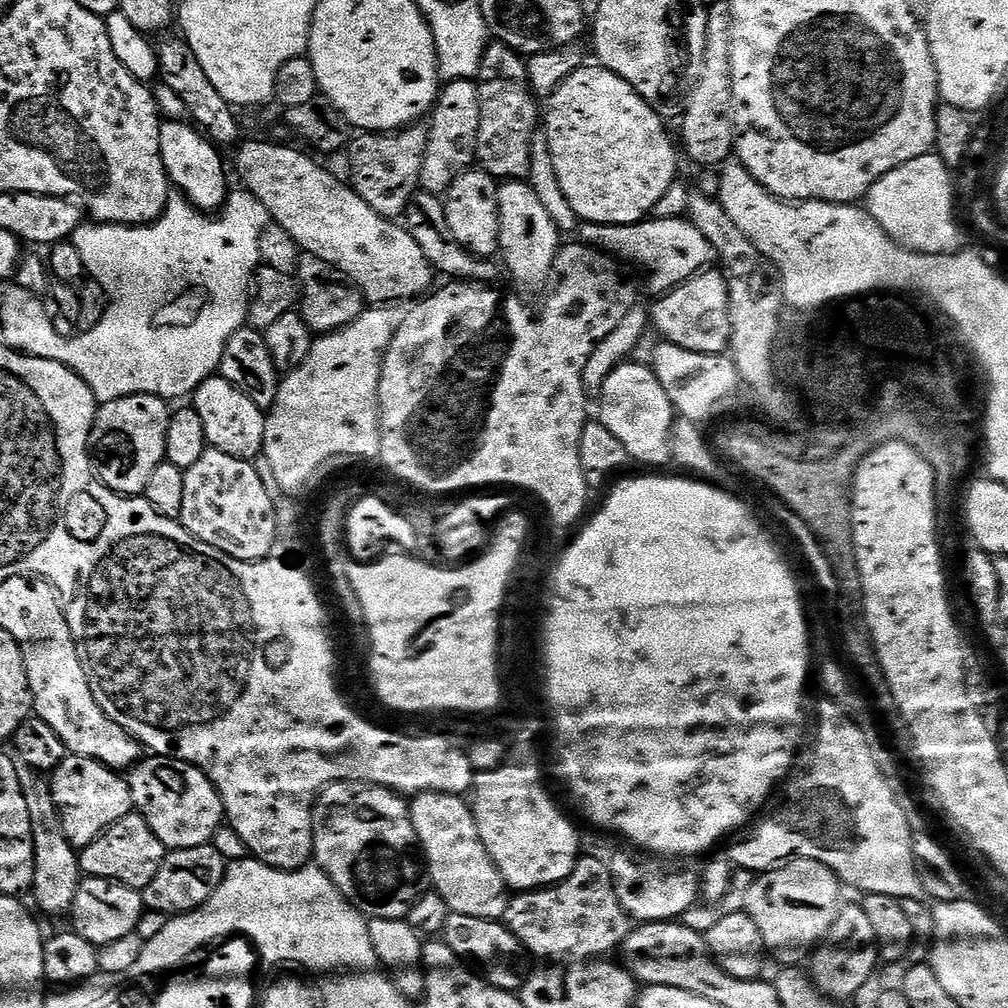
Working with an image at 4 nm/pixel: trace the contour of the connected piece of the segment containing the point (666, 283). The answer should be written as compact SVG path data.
M645 218L639 224L590 224L581 223L578 228L578 240L590 248L603 250L617 261L629 260L637 264L660 290L677 288L697 272L709 267L708 259L714 255L710 242L700 230L692 225L688 218L655 219Z

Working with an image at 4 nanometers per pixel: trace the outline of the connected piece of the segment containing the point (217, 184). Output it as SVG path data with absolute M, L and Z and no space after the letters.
M172 118L160 125L162 162L168 171L168 179L184 191L181 192L183 199L192 203L197 210L215 213L223 207L230 191L228 176L224 173L224 160L220 157L221 149L191 123L180 123L184 122Z

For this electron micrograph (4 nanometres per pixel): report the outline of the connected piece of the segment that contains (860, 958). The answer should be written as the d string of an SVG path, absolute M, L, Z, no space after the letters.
M859 903L841 907L834 926L830 926L826 939L811 953L812 968L810 975L816 989L837 1002L851 1001L866 986L868 979L877 975L876 964L880 960L880 951L874 938L874 926Z

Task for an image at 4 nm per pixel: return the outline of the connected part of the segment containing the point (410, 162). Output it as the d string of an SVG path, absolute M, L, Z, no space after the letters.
M424 126L397 128L394 132L361 131L353 135L347 149L348 176L354 191L379 216L400 218L407 213L420 188L422 162L426 158L428 130Z

